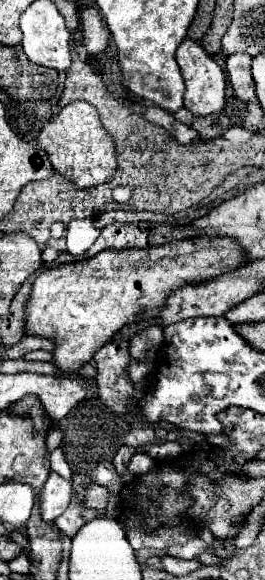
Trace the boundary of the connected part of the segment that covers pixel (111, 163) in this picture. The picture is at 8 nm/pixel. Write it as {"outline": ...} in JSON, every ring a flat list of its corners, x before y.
{"outline":[[75,100,67,104,57,116,53,116,37,136,37,146,49,154,53,170,67,176,77,188,93,188,107,182,115,168,115,146,109,132,103,128,97,110,85,102]]}

